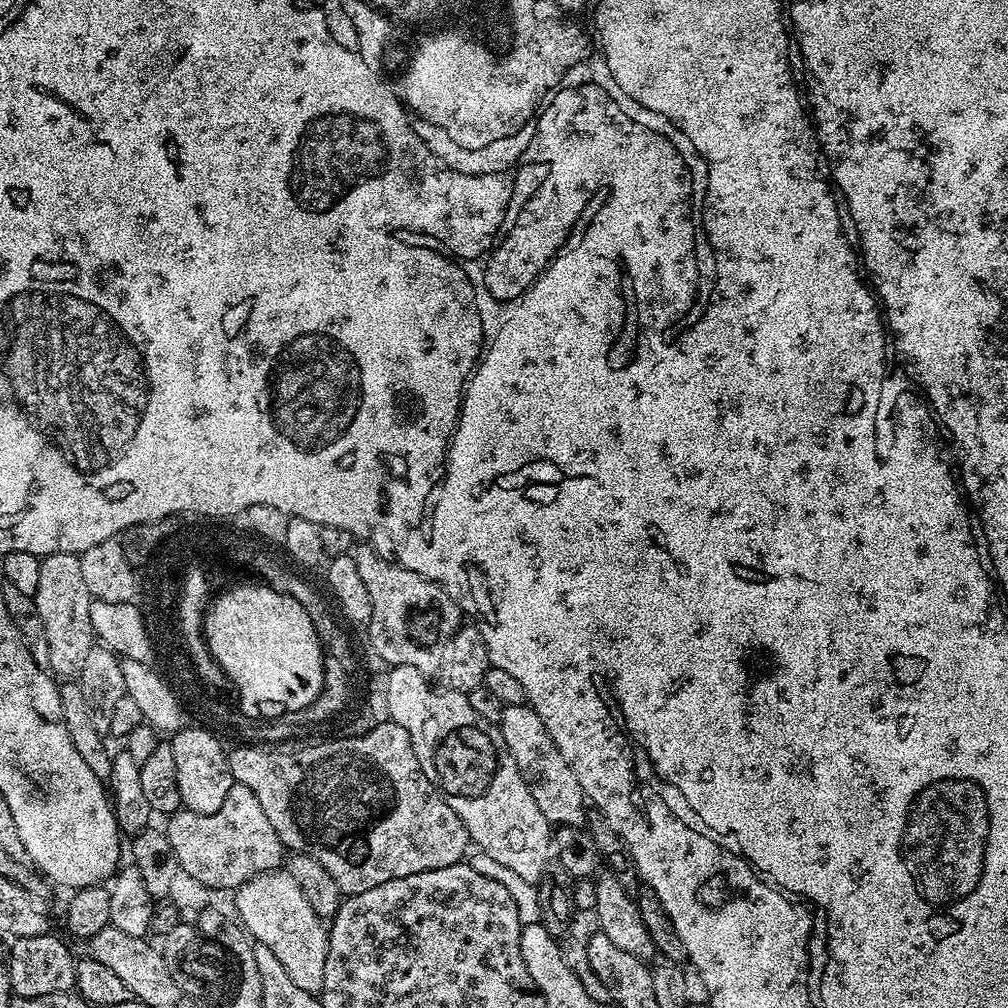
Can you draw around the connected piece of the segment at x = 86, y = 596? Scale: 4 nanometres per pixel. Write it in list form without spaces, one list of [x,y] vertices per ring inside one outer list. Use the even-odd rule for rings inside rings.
[[[59,552],[43,557],[40,565],[42,575],[38,578],[38,590],[34,599],[38,614],[42,618],[42,626],[46,626],[47,667],[57,677],[76,678],[94,647],[94,633],[90,622],[93,599],[82,578],[82,562],[77,553]]]

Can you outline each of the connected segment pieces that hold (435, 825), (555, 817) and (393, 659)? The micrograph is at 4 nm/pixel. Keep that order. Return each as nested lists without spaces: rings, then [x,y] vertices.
[[[391,718],[382,725],[376,725],[361,731],[359,735],[348,737],[343,744],[310,748],[304,754],[302,751],[268,752],[266,750],[266,752],[260,752],[260,750],[246,750],[243,752],[240,748],[234,748],[228,755],[228,769],[235,783],[246,786],[254,793],[254,798],[258,798],[262,810],[266,813],[266,818],[270,818],[270,826],[274,826],[274,830],[285,849],[292,852],[304,852],[307,856],[313,856],[315,860],[322,862],[322,866],[326,866],[326,871],[330,873],[330,878],[334,878],[334,882],[338,882],[341,893],[345,897],[362,894],[362,890],[374,890],[374,886],[382,886],[382,882],[390,882],[394,878],[406,878],[410,874],[422,874],[426,870],[454,866],[461,863],[469,855],[470,841],[462,818],[458,818],[458,814],[454,814],[454,810],[450,810],[442,793],[434,787],[430,778],[426,778],[426,774],[412,749],[410,734],[406,734],[406,730],[395,724]]]
[[[525,702],[505,707],[498,727],[530,794],[534,794],[534,802],[538,802],[538,810],[546,814],[549,824],[566,828],[581,827],[586,820],[584,791],[582,786],[578,786],[574,770],[570,770],[570,762],[562,758],[546,726],[542,726],[542,718],[538,718],[536,711]]]
[[[361,543],[354,552],[358,574],[370,594],[370,622],[366,626],[366,635],[374,650],[381,655],[387,665],[403,664],[413,656],[413,644],[423,642],[432,644],[440,637],[448,636],[449,632],[462,626],[462,613],[456,599],[441,584],[422,578],[422,574],[414,574],[414,570],[406,570],[401,564],[382,558],[372,550],[371,544]]]

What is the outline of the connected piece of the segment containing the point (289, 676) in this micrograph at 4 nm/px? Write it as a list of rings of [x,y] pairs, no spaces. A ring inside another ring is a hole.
[[[264,582],[255,583],[228,588],[209,603],[203,621],[208,649],[220,664],[221,670],[228,675],[235,695],[240,696],[247,713],[257,710],[300,711],[314,703],[323,689],[325,651],[320,646],[314,622],[310,622],[310,614],[306,614],[302,602]]]

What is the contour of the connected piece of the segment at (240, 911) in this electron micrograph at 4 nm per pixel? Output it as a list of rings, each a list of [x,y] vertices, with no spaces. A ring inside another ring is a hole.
[[[286,870],[263,872],[235,889],[234,896],[235,915],[244,931],[259,947],[270,950],[270,954],[278,957],[278,962],[286,966],[286,974],[290,974],[290,982],[294,982],[294,986],[313,994],[320,993],[326,970],[328,928],[325,921],[314,914],[294,878],[290,878]]]

